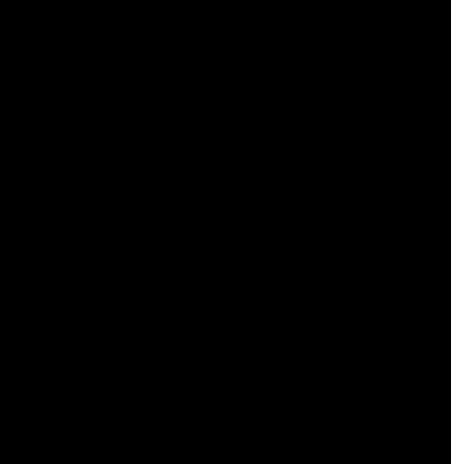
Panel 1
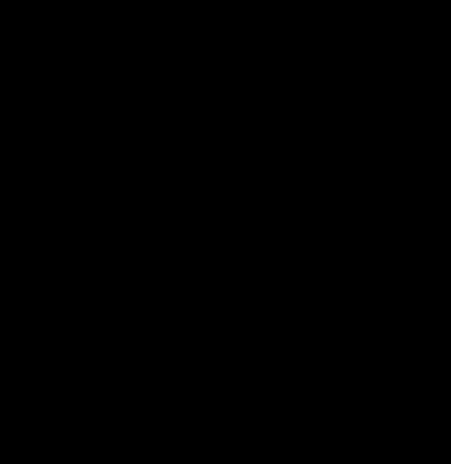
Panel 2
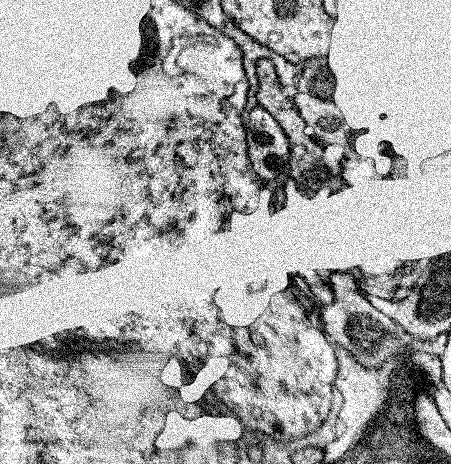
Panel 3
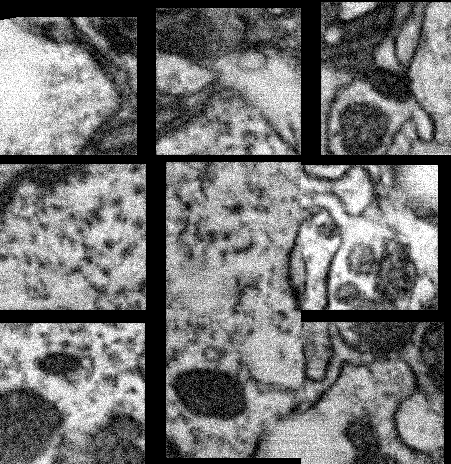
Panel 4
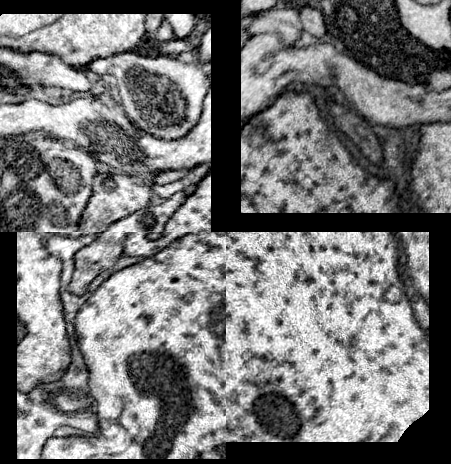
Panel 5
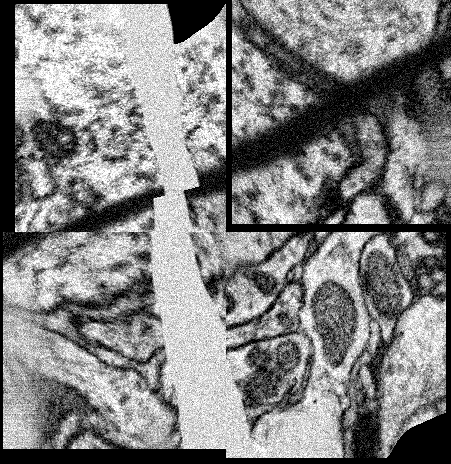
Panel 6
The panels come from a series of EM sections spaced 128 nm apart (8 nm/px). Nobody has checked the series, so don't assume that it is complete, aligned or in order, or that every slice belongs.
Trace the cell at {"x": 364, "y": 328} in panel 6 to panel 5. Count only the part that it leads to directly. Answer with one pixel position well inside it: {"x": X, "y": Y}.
{"x": 110, "y": 133}

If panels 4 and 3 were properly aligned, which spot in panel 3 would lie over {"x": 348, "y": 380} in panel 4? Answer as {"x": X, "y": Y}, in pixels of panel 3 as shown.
{"x": 295, "y": 53}

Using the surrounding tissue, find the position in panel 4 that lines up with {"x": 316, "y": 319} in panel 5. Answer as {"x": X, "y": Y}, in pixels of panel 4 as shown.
{"x": 85, "y": 273}

